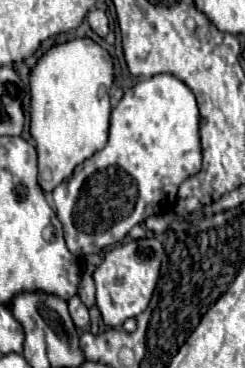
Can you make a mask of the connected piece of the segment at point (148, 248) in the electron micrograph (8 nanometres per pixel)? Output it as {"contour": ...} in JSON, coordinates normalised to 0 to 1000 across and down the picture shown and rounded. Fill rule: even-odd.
{"contour":[[[633,647],[535,652],[429,685],[420,712],[380,739],[380,766],[396,783],[396,837],[437,886],[494,886],[518,864],[551,864],[600,837],[649,755],[657,701],[665,668]]]}

